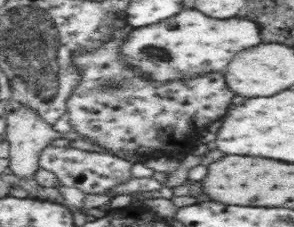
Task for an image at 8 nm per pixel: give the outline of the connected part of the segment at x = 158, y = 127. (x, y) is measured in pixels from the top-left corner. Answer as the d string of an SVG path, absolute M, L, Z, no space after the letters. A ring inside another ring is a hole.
M132 26L117 27L108 36L108 40L92 49L74 49L69 60L77 70L79 81L65 100L67 107L65 117L72 124L74 132L86 142L104 146L110 154L138 154L138 162L149 158L166 156L172 152L184 154L194 150L200 144L200 134L206 128L212 128L212 122L224 120L234 92L228 88L224 74L206 72L194 78L177 78L176 80L158 81L148 79L144 71L130 67L124 61L122 46L136 28ZM188 90L188 92L186 92ZM158 106L164 106L158 110ZM158 138L166 138L166 150L156 148ZM152 142L152 144L150 144Z

